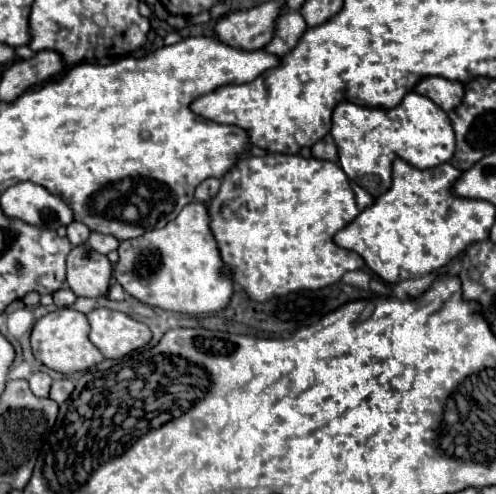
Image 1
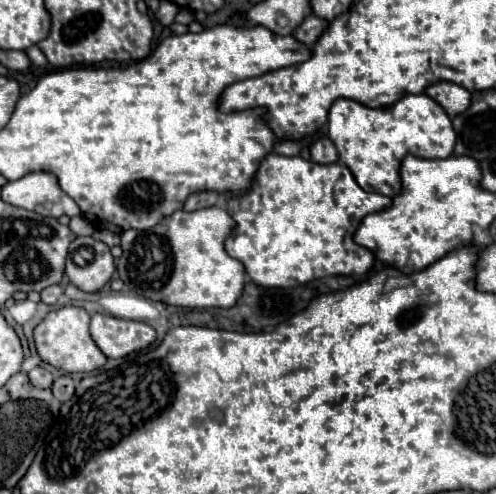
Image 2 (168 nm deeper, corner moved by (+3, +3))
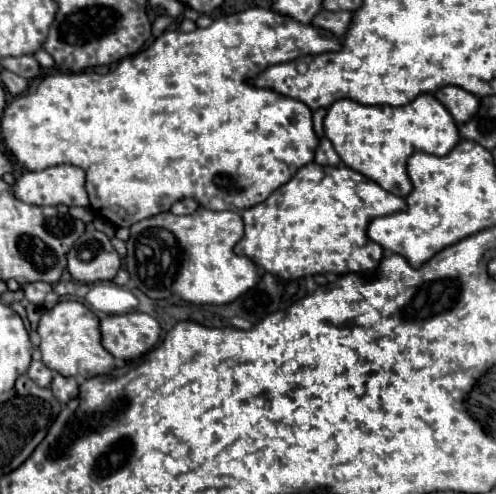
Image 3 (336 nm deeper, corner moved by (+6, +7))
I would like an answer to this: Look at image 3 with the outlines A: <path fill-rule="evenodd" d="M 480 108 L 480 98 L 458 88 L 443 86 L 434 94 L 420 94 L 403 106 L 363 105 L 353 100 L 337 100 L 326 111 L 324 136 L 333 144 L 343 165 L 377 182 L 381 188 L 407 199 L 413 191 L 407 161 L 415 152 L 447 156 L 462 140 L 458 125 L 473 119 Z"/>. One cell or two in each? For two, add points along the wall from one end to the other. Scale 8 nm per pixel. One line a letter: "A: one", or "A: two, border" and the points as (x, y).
A: two, border (434, 94), (434, 97), (448, 111), (457, 125)

